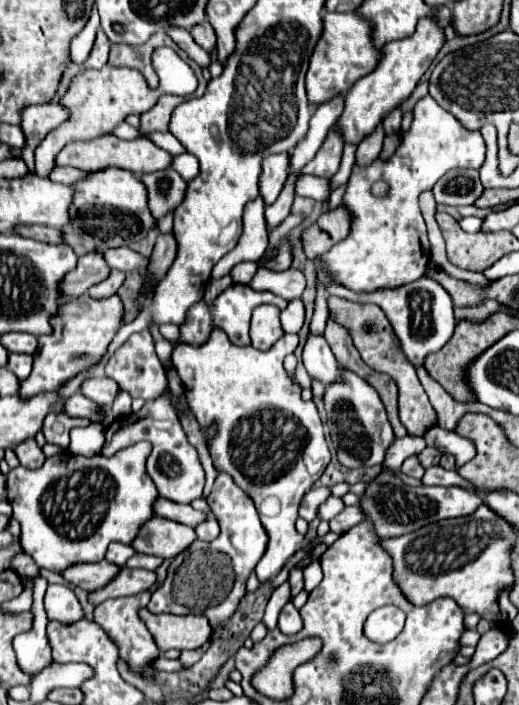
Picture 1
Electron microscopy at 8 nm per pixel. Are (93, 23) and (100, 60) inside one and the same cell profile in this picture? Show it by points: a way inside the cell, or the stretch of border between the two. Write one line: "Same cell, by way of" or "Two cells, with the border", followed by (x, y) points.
Two cells, with the border (83, 67), (83, 65), (87, 62), (88, 56), (90, 56), (90, 52), (92, 51), (96, 39), (97, 31), (100, 28)

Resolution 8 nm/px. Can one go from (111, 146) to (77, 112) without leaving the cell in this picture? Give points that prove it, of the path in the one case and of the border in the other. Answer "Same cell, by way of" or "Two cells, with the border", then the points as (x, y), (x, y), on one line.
Two cells, with the border (55, 165), (56, 156), (66, 144), (73, 141), (93, 140), (98, 138), (98, 136), (112, 133)

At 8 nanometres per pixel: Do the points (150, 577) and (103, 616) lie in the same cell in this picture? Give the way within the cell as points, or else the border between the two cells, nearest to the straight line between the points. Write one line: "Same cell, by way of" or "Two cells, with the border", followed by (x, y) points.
Two cells, with the border (95, 607), (99, 606), (102, 602), (105, 602), (109, 599), (133, 596), (139, 594), (140, 592), (143, 592), (144, 590), (150, 589)

